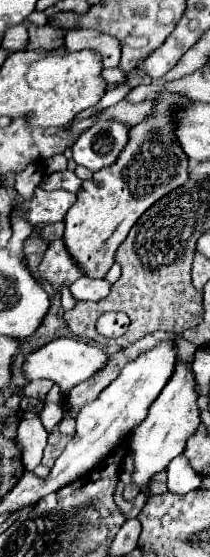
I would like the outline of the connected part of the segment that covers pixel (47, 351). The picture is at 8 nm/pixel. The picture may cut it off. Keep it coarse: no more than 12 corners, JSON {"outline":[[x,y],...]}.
{"outline":[[60,337],[26,357],[28,381],[50,379],[66,397],[106,367],[96,345]]}

